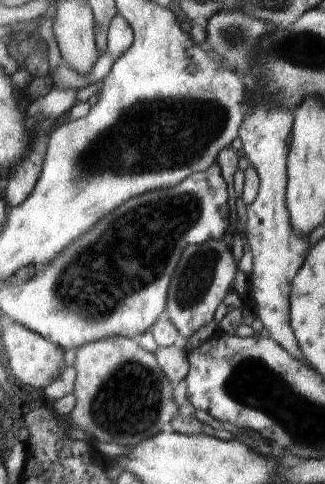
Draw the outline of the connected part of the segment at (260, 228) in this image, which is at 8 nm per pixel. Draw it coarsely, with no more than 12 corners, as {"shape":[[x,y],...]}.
{"shape":[[260,108],[238,128],[260,188],[246,207],[250,301],[294,358],[293,278],[309,236],[285,198],[293,111]]}

